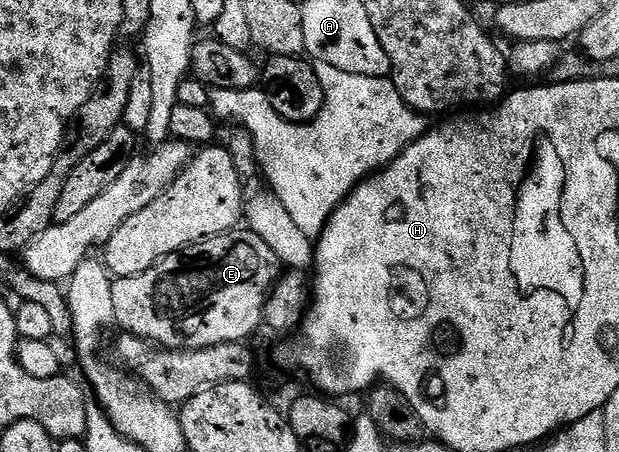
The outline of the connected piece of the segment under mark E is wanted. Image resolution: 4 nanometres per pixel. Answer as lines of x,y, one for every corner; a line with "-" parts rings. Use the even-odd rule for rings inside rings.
236,228
226,234
218,234
216,238
196,242
178,254
168,254
137,276
115,278
111,283
115,321
120,331
164,346
166,350
201,350
217,344
246,343
247,337
263,326
267,297
280,277
281,263
273,248
269,248
269,244
265,244
265,240
250,228

